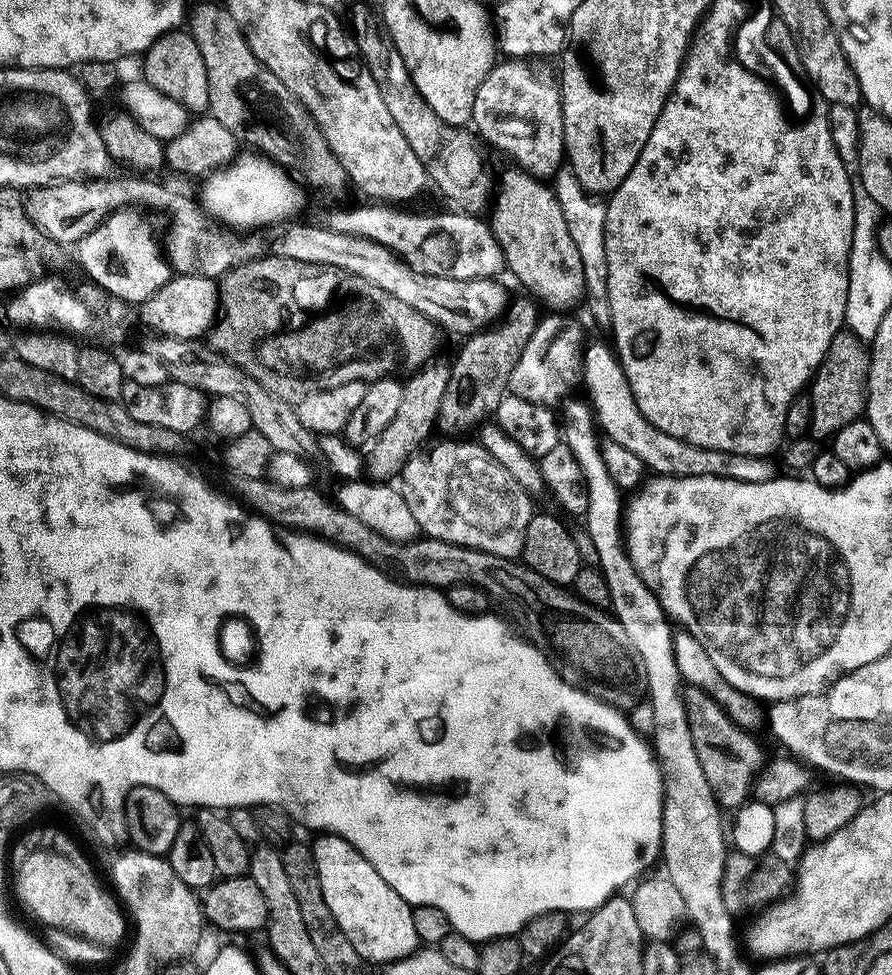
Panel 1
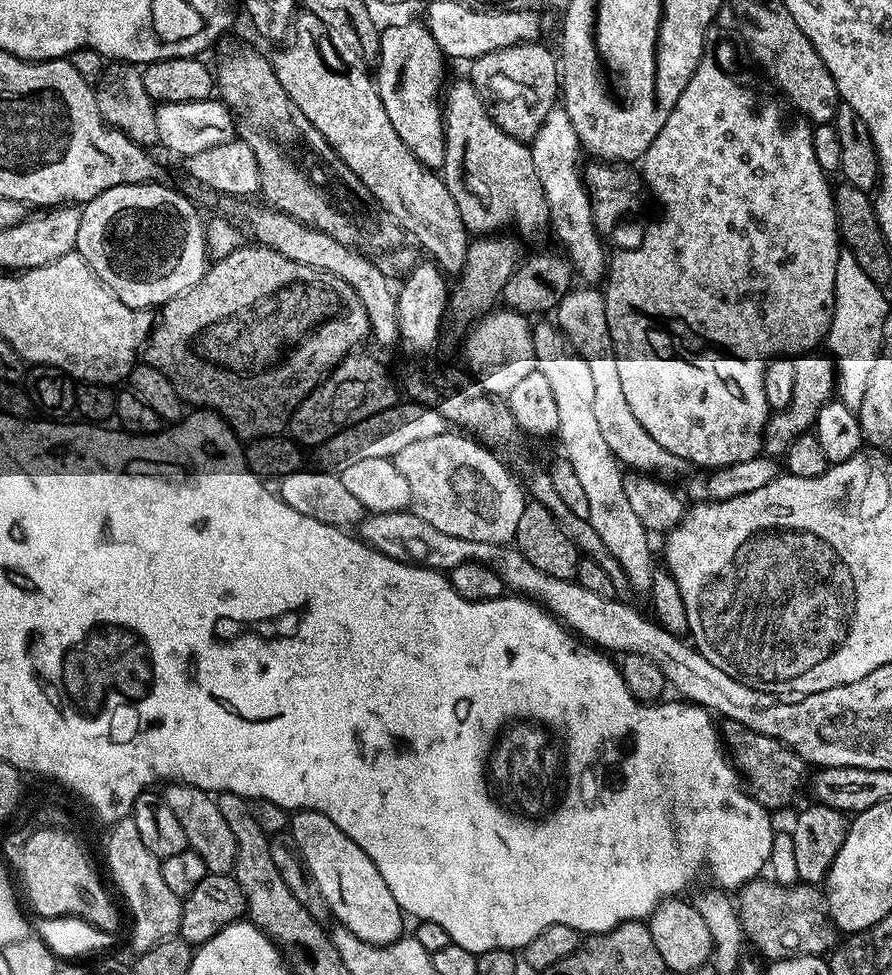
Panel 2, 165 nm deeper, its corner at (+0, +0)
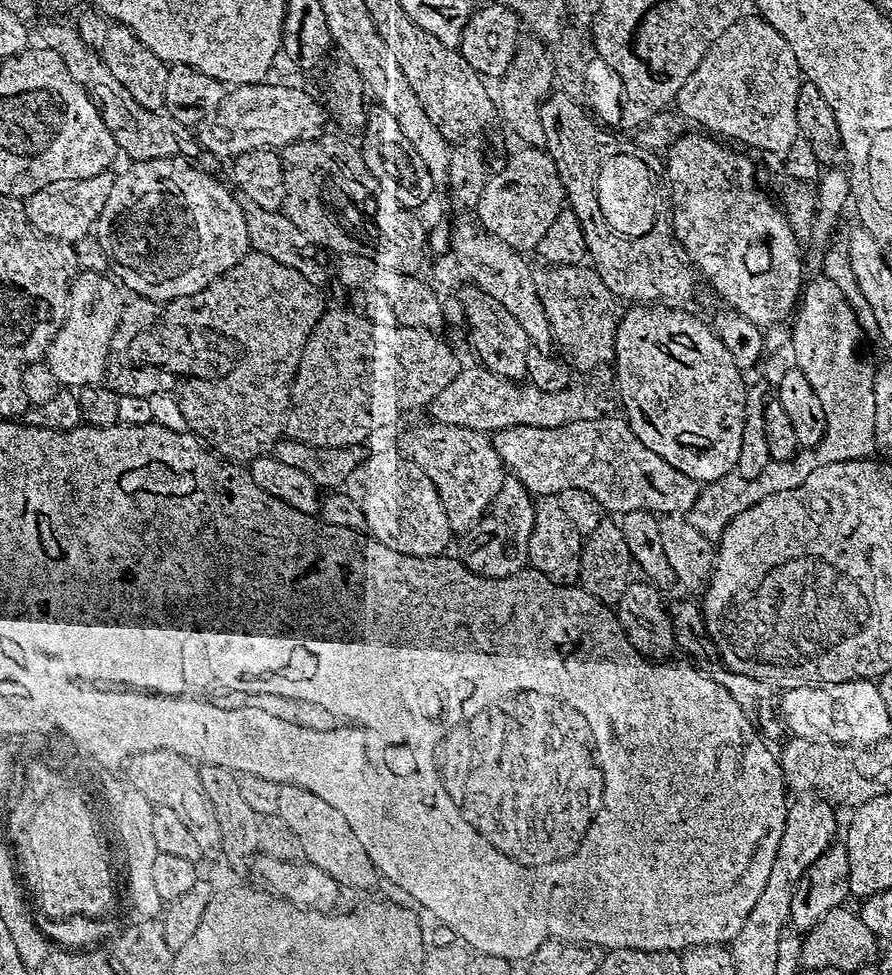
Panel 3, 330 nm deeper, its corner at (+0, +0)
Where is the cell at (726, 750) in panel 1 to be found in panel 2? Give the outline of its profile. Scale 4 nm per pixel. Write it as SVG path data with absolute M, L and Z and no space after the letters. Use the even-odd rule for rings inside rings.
M733 720L723 721L722 739L737 769L746 777L746 784L751 795L755 796L757 802L764 808L775 810L775 808L786 807L795 798L796 791L803 784L805 787L806 761L804 757L792 751L781 740L775 740L773 736L750 730L742 726L742 722Z

